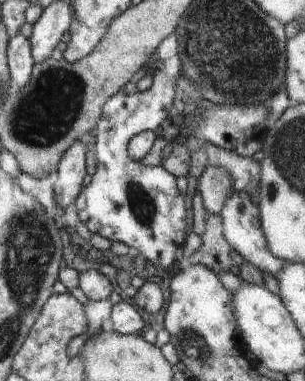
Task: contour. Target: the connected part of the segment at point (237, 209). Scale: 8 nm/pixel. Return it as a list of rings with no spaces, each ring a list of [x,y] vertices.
[[[232,190],[227,203],[221,210],[220,216],[222,217],[222,229],[225,239],[229,242],[232,249],[235,249],[245,261],[249,261],[251,265],[255,265],[262,273],[269,273],[269,275],[277,277],[279,271],[283,269],[285,261],[279,259],[279,257],[275,257],[269,251],[265,235],[261,229],[259,208],[251,202],[249,195],[243,193],[243,191],[235,193],[235,190]]]

